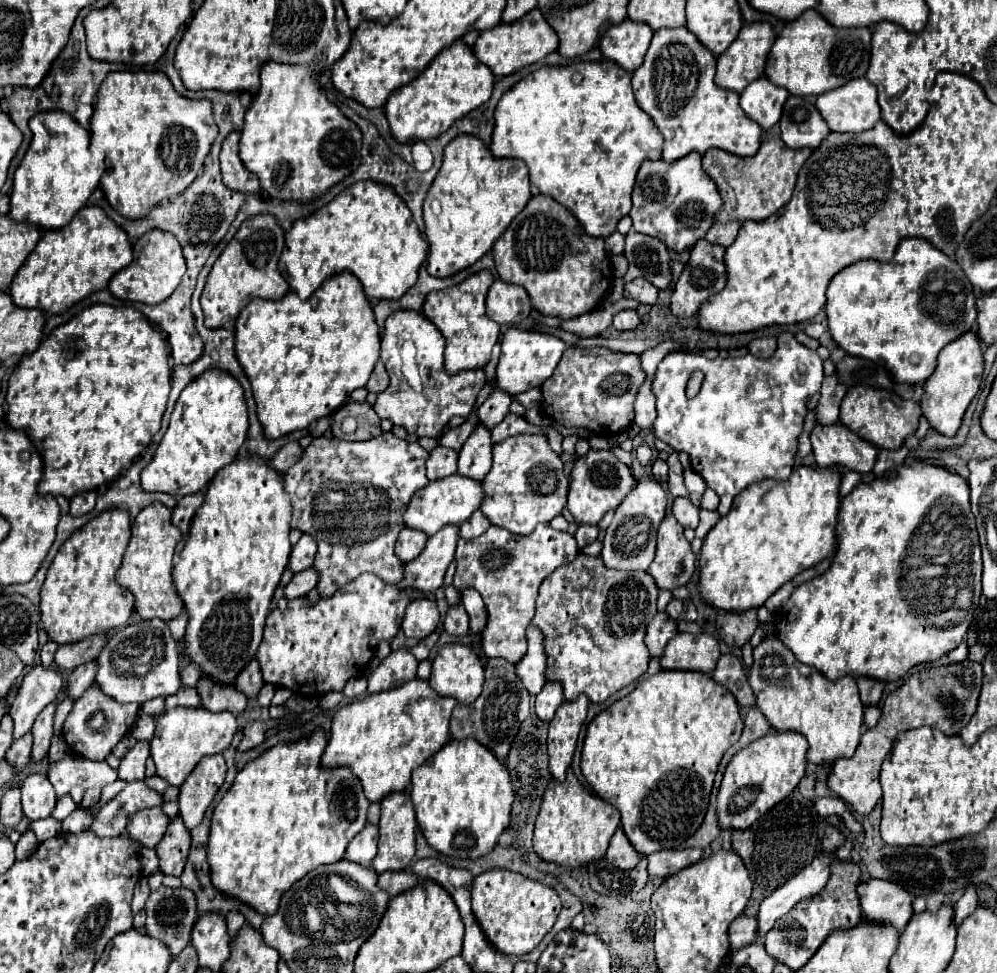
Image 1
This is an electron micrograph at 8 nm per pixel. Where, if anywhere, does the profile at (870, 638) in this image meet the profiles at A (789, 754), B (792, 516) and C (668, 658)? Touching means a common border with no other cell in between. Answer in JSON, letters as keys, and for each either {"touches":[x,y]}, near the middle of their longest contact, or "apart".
{"A":"apart","B":{"touches":[836,526]},"C":"apart"}

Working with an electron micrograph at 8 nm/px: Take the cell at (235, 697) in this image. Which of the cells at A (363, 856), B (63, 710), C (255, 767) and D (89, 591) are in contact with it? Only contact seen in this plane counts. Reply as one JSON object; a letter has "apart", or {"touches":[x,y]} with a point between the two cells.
{"A":"apart","B":"apart","C":"apart","D":"apart"}

